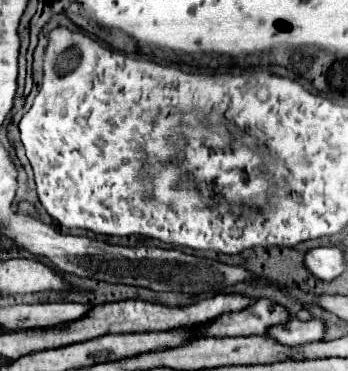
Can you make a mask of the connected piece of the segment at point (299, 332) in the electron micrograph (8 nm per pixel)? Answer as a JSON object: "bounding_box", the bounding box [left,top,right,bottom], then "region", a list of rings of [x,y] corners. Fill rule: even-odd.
{"bounding_box":[270,317,326,345],"region":[[[294,317],[292,321],[278,325],[270,337],[274,337],[276,341],[280,341],[284,345],[304,345],[304,343],[312,343],[312,341],[322,341],[324,335],[326,335],[324,319],[314,317],[308,321],[300,321]]]}

